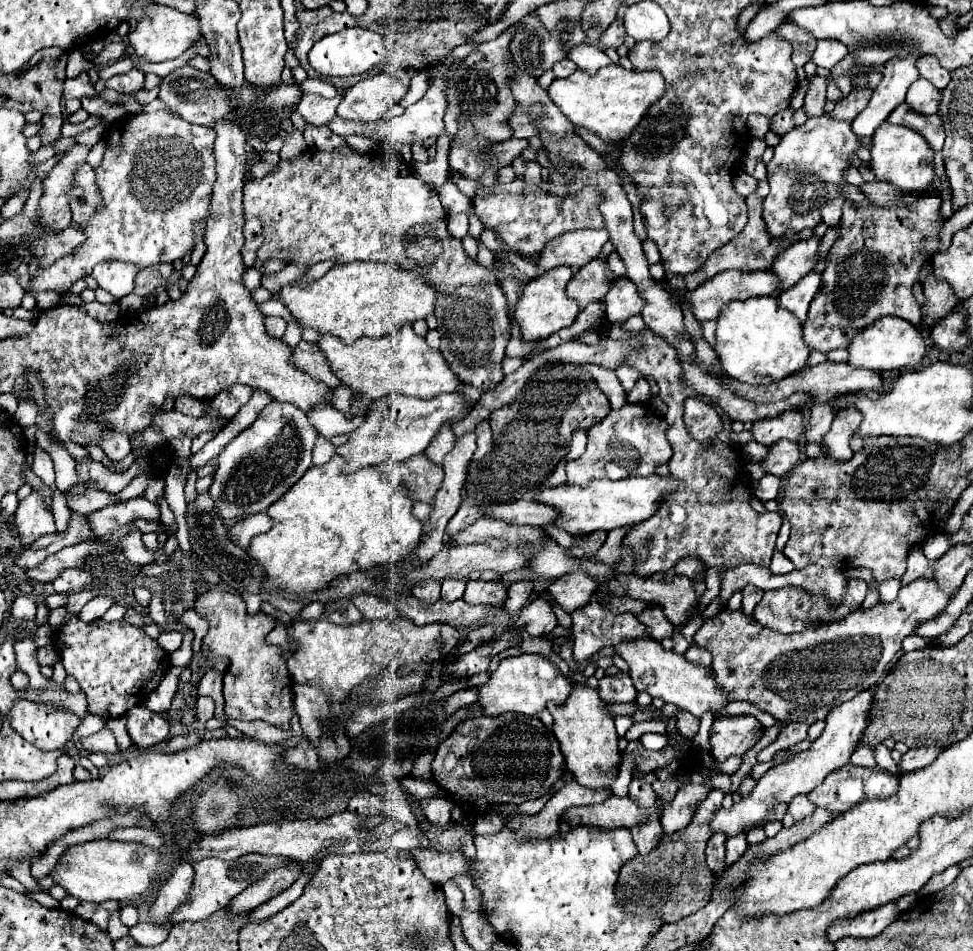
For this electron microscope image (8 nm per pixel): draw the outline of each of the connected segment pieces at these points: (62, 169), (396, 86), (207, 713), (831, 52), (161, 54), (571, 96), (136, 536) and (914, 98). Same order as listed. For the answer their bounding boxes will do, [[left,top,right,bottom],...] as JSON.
[[39,144,91,230],[337,72,407,122],[195,696,213,724],[813,40,847,70],[129,6,201,62],[547,64,665,144],[117,530,155,564],[905,78,941,114]]

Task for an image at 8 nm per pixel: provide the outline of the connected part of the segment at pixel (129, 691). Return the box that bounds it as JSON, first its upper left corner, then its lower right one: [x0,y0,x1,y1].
[55,616,169,718]

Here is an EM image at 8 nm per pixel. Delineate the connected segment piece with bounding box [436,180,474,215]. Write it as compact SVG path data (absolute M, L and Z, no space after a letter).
M450 180L445 182L436 191L447 214L453 215L460 212L468 214L474 211L471 199L462 194L458 187Z

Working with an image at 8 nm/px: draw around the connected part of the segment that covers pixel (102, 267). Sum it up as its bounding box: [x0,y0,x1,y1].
[91,262,139,300]

